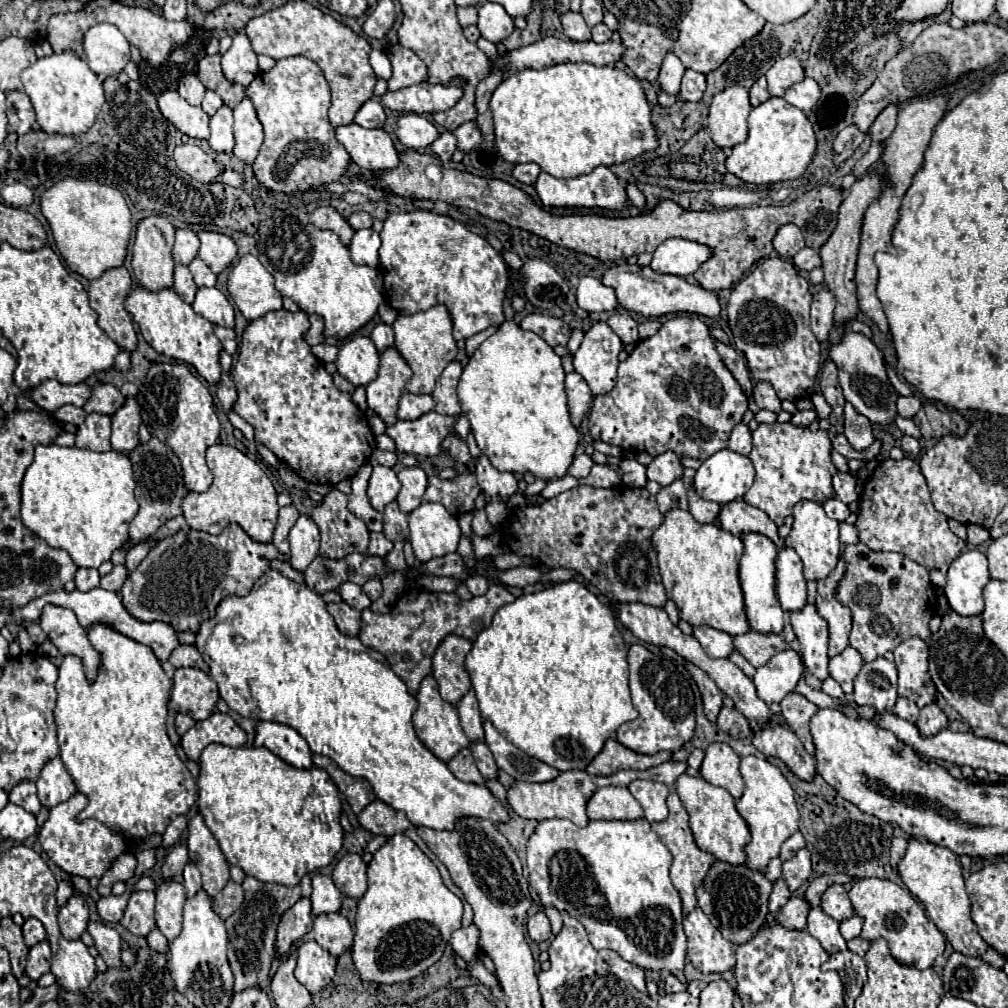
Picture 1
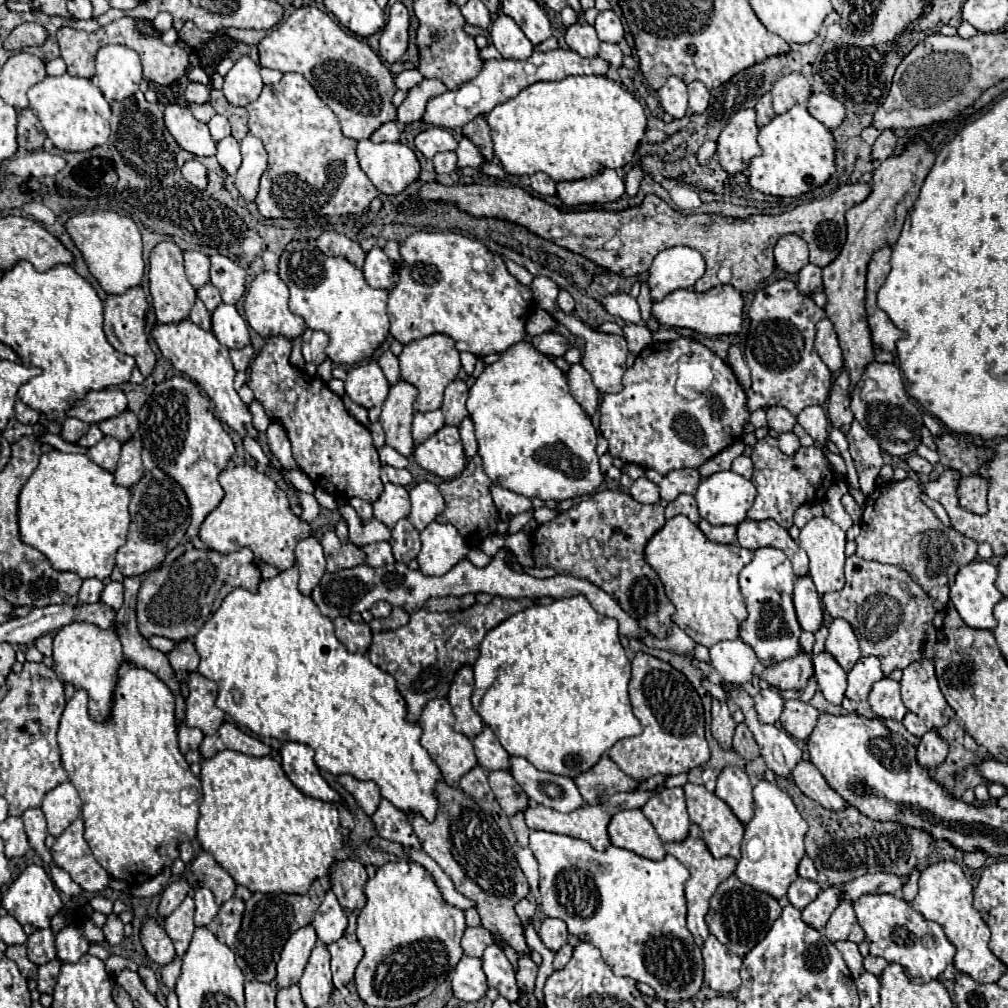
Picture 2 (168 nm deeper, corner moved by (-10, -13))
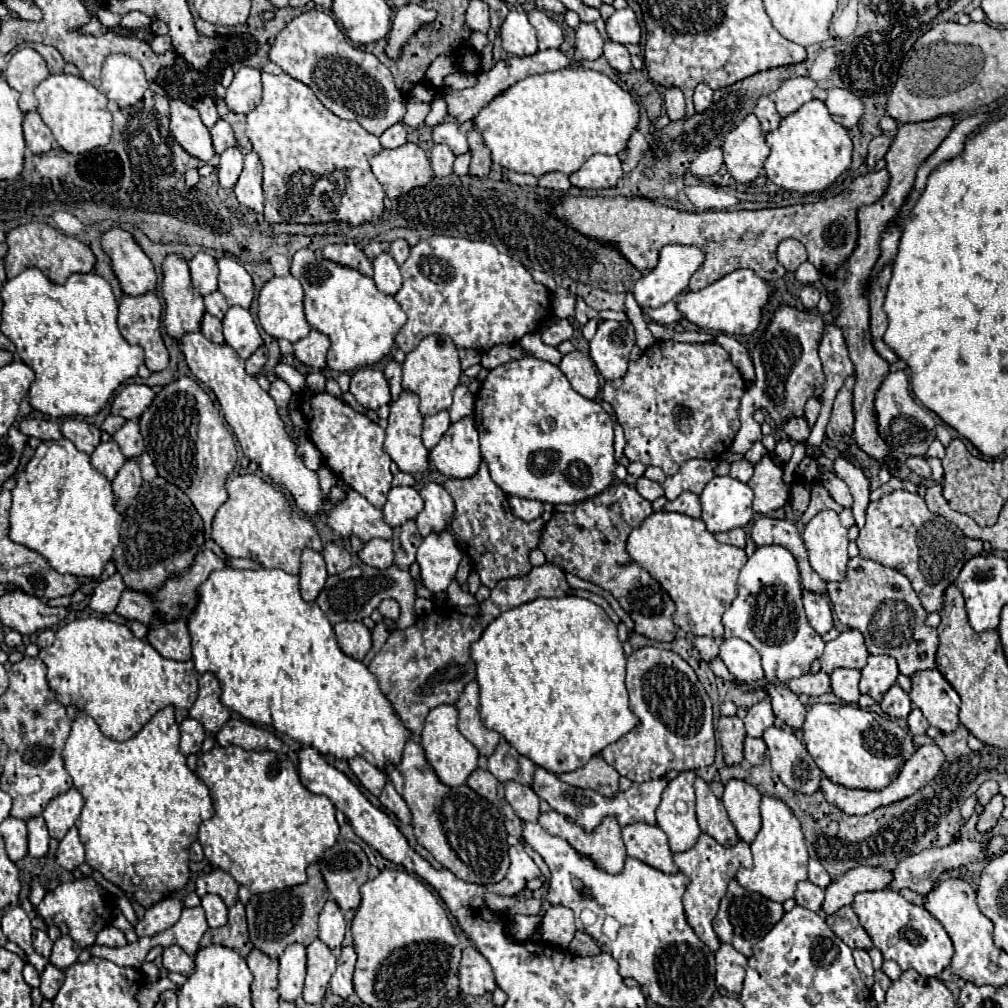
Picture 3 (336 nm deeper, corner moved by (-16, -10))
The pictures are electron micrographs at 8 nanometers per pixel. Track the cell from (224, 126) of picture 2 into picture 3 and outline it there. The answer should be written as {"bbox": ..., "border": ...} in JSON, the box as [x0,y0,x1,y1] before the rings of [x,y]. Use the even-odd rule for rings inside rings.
{"bbox":[210,119,236,155],"border":[[[222,119],[216,121],[216,125],[210,129],[210,135],[212,135],[212,145],[214,145],[214,151],[220,155],[222,151],[234,147],[236,139],[234,139],[234,133],[232,133],[232,127],[228,127],[228,123],[224,123]]]}

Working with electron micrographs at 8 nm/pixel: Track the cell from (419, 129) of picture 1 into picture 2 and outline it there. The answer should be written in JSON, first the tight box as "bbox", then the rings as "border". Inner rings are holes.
{"bbox":[414,126,458,158],"border":[[[432,126],[414,138],[414,146],[424,154],[424,158],[434,158],[438,152],[456,150],[458,142],[448,130]]]}

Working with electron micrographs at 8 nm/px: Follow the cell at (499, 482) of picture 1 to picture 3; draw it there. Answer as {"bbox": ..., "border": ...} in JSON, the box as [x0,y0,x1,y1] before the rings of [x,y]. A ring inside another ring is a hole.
{"bbox":[508,497,542,521],"border":[[[510,497],[508,505],[512,509],[512,513],[522,519],[522,521],[534,521],[542,515],[542,503],[540,501],[532,501],[532,499],[520,499],[520,497]]]}

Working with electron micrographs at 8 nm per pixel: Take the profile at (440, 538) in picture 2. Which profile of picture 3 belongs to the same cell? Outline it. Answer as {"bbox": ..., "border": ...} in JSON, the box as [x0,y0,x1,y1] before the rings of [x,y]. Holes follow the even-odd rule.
{"bbox":[416,531,462,599],"border":[[[450,531],[432,533],[418,547],[416,561],[422,567],[420,579],[424,587],[434,593],[436,599],[442,599],[446,595],[446,589],[456,575],[460,559],[462,553]]]}

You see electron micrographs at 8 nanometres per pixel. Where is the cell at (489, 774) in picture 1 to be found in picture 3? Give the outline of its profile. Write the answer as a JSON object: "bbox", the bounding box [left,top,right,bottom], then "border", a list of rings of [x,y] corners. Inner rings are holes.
{"bbox":[504,781,540,823],"border":[[[510,781],[510,783],[504,785],[504,793],[506,793],[508,803],[512,805],[512,809],[516,811],[516,815],[522,821],[532,821],[532,823],[538,821],[538,815],[540,815],[538,801],[540,799],[538,799],[538,795],[530,787]]]}

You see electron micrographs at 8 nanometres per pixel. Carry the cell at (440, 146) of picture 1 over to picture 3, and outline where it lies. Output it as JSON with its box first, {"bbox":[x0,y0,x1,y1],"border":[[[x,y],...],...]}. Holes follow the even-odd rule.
{"bbox":[430,145,454,177],"border":[[[434,145],[432,153],[430,153],[430,161],[432,161],[432,169],[436,177],[446,177],[452,173],[452,163],[454,163],[454,153],[446,147],[446,145]]]}

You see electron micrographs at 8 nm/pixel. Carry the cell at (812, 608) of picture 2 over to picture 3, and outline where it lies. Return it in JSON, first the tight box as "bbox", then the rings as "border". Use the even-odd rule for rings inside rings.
{"bbox":[804,591,834,635],"border":[[[804,591],[804,607],[806,607],[806,615],[808,621],[812,625],[812,629],[820,635],[828,633],[834,623],[832,623],[832,611],[830,611],[830,603],[824,595],[816,595],[812,591]]]}

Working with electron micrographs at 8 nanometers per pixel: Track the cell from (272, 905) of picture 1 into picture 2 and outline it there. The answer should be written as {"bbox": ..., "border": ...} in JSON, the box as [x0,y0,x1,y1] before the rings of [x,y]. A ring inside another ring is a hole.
{"bbox":[236,882,324,984],"border":[[[314,882],[306,896],[298,894],[252,894],[246,902],[246,912],[242,918],[242,928],[236,936],[236,964],[240,966],[246,982],[258,980],[270,984],[276,978],[276,964],[286,940],[302,926],[314,920],[318,906],[322,904],[324,890],[320,882]]]}

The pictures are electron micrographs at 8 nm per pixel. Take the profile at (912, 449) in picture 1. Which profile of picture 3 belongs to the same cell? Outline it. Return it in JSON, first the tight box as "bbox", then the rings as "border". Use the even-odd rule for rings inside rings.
{"bbox":[906,457,930,479],"border":[[[908,457],[906,465],[922,479],[928,479],[930,477],[930,467],[928,467],[928,461],[926,457]]]}

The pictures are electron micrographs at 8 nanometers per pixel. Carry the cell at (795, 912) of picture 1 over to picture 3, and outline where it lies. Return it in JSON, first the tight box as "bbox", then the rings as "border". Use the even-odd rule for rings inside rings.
{"bbox":[822,867,892,915],"border":[[[854,867],[836,877],[826,887],[826,901],[822,905],[824,913],[832,915],[840,907],[850,905],[854,901],[854,895],[860,891],[884,891],[892,883],[892,879],[892,871],[882,867]]]}

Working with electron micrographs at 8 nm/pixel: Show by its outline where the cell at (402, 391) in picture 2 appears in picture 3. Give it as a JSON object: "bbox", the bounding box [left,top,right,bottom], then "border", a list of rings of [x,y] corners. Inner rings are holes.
{"bbox":[384,391,428,473],"border":[[[402,391],[398,401],[390,403],[384,451],[404,473],[422,473],[428,469],[428,449],[422,443],[422,421],[418,395]]]}

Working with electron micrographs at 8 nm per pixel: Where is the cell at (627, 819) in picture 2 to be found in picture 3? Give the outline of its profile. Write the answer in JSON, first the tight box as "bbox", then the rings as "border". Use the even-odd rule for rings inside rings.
{"bbox":[622,823,678,873],"border":[[[634,823],[622,829],[622,837],[628,849],[628,855],[662,871],[676,873],[678,867],[672,859],[672,851],[668,847],[668,839],[658,825]]]}

